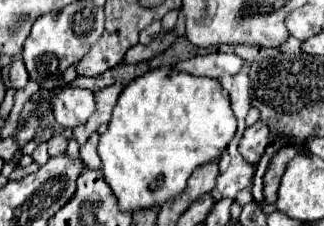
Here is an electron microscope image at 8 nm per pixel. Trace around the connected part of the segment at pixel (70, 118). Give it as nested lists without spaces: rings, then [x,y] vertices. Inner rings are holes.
[[[78,87],[62,89],[52,103],[56,123],[68,131],[74,131],[76,127],[84,125],[94,111],[96,111],[94,93]]]

